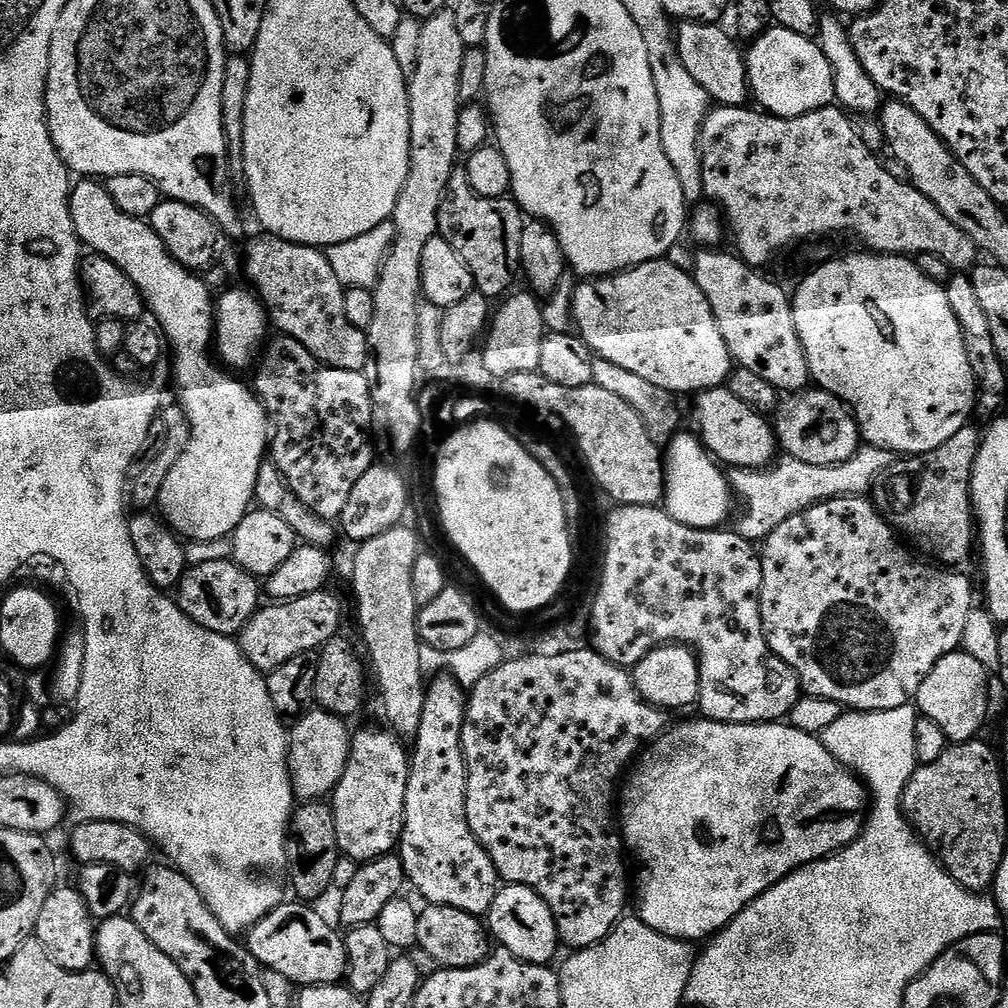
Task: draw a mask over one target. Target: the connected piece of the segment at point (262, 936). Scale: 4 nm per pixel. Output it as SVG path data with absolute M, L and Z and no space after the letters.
M285 902L276 907L266 918L262 918L246 933L246 947L257 965L272 969L285 975L296 986L310 984L338 984L347 977L348 955L344 945L344 936L336 933L318 913L315 907L304 902Z

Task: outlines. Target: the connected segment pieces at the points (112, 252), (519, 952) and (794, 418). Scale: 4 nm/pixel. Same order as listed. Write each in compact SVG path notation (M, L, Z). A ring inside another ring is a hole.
M77 179L70 188L68 209L81 245L95 255L110 258L114 266L118 266L132 279L134 286L138 286L140 295L144 297L147 311L156 315L155 323L164 333L171 355L172 352L176 355L175 399L188 415L192 433L182 458L174 462L174 470L170 470L170 474L166 474L166 482L162 482L158 501L159 515L177 537L188 542L231 537L238 522L242 522L242 518L254 504L258 470L266 462L264 451L267 450L268 444L270 448L270 417L265 412L260 397L249 385L247 388L242 381L235 380L231 371L225 370L215 359L212 361L207 356L208 348L210 352L213 347L216 331L214 292L212 296L211 290L196 277L199 275L193 269L183 268L168 253L162 238L158 238L147 219L118 210L114 198L110 198L107 187L99 179Z
M504 884L497 891L486 917L486 927L491 939L499 947L527 964L551 965L556 956L556 948L561 947L560 935L550 906L546 906L538 893L521 884Z
M813 387L795 397L796 405L775 425L774 431L778 437L778 444L789 457L799 462L810 463L813 466L830 467L850 459L862 445L860 427L856 425L856 418L852 415L847 404L843 404L834 394L825 392L822 388Z

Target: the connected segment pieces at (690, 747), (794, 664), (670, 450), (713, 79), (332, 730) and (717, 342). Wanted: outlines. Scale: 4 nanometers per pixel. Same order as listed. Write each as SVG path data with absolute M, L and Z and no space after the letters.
M699 719L688 720L685 724L676 724L673 728L671 725L667 731L647 745L631 769L632 777L630 772L627 779L623 781L622 791L618 796L618 827L627 851L631 855L632 852L636 855L641 868L638 918L646 922L650 930L658 930L658 934L666 934L670 938L689 942L707 941L727 926L747 904L754 902L754 898L770 890L770 886L782 882L782 878L797 872L802 866L825 860L828 856L841 852L846 845L854 843L860 837L870 811L870 793L864 781L851 768L840 764L838 758L830 754L830 750L826 750L820 736L806 734L787 722L723 724L717 720Z
M867 495L834 497L832 500L814 504L802 510L801 513L786 518L786 522L778 526L778 530L774 530L764 539L759 554L762 562L760 613L764 637L772 653L782 658L782 662L786 662L786 666L790 666L794 674L798 674L801 689L809 696L830 698L830 702L838 702L844 710L857 712L894 710L898 706L912 704L918 694L918 686L926 682L926 674L930 674L930 670L934 670L934 666L946 654L957 651L963 645L966 618L970 618L974 610L971 582L960 573L960 570L953 570L948 566L937 566L927 559L919 560L915 556L917 553L901 539L896 529L876 509L876 505Z
M682 435L672 436L666 448L663 507L675 520L691 528L719 529L727 525L724 523L734 505L729 477L695 435Z
M681 23L675 29L676 49L682 58L682 66L706 90L709 99L721 107L745 107L750 100L747 61L735 40L721 25Z
M321 708L305 713L295 724L290 732L293 797L301 803L318 802L331 795L345 773L352 732L348 730L347 721L343 717Z
M671 259L651 260L645 264L639 264L633 268L628 268L624 272L617 272L615 276L601 276L599 278L589 279L576 292L576 297L572 300L572 316L576 319L575 331L583 338L593 354L597 357L605 359L606 362L612 362L614 366L620 366L625 370L630 370L630 374L638 374L641 378L660 386L662 390L666 390L671 394L678 392L689 392L695 394L705 392L711 388L719 388L727 385L728 377L732 374L734 361L732 354L726 344L726 338L722 336L722 330L718 326L718 322L712 313L710 302L706 302L706 294L702 294L702 290L696 285L695 275L691 271L679 268L676 264L671 264Z

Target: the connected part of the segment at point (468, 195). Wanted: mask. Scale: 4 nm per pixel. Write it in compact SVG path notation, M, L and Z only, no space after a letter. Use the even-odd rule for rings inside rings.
M457 170L453 172L450 182L446 186L446 194L442 198L442 206L438 210L438 226L440 227L439 235L446 238L446 242L450 242L450 246L454 246L454 250L458 250L458 254L462 254L462 258L466 262L466 266L470 266L470 270L476 279L476 291L481 292L483 296L495 298L495 296L503 297L505 294L513 291L514 285L512 283L516 280L516 275L521 275L522 269L520 266L520 251L522 250L522 230L526 223L525 213L522 211L519 204L512 198L484 198L482 194L478 194L472 189L470 178L467 171Z

